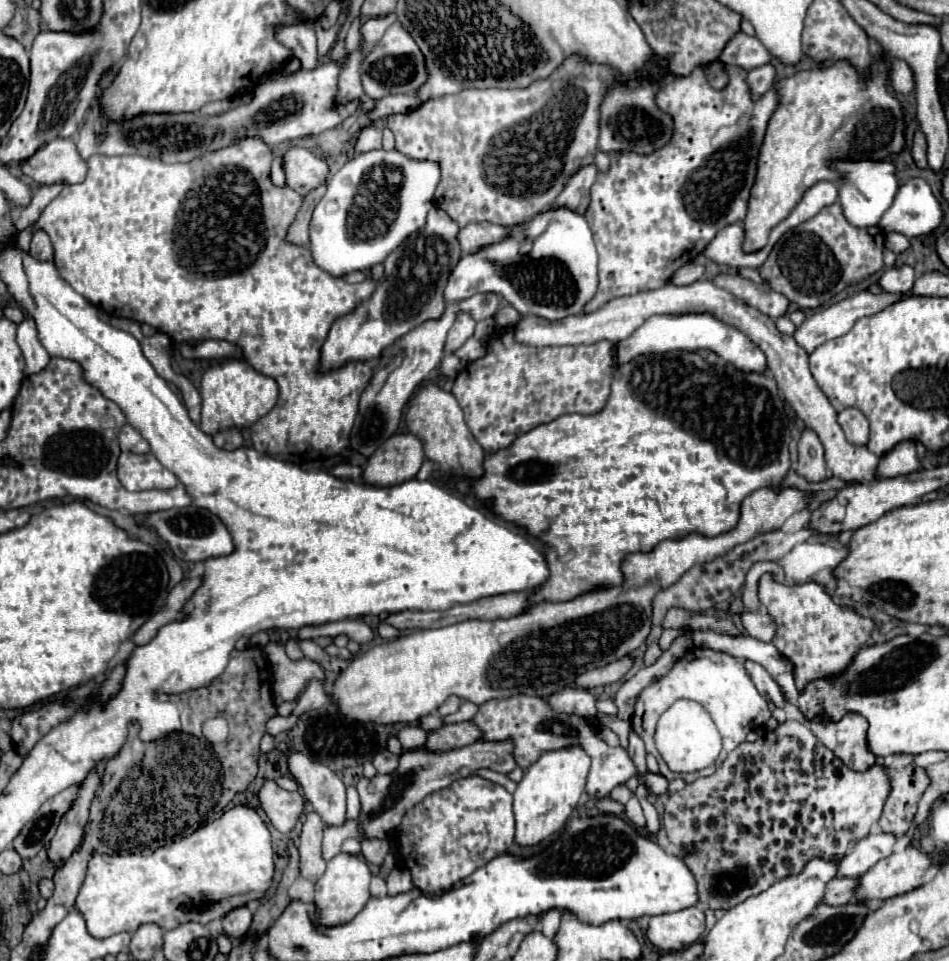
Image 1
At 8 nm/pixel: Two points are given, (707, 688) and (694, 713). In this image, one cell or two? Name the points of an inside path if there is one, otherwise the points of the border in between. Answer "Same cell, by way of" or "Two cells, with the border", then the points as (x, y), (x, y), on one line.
Two cells, with the border (657, 726), (660, 716), (674, 702), (681, 699), (693, 700), (694, 702), (699, 702), (710, 713), (711, 719), (721, 734), (722, 742)

